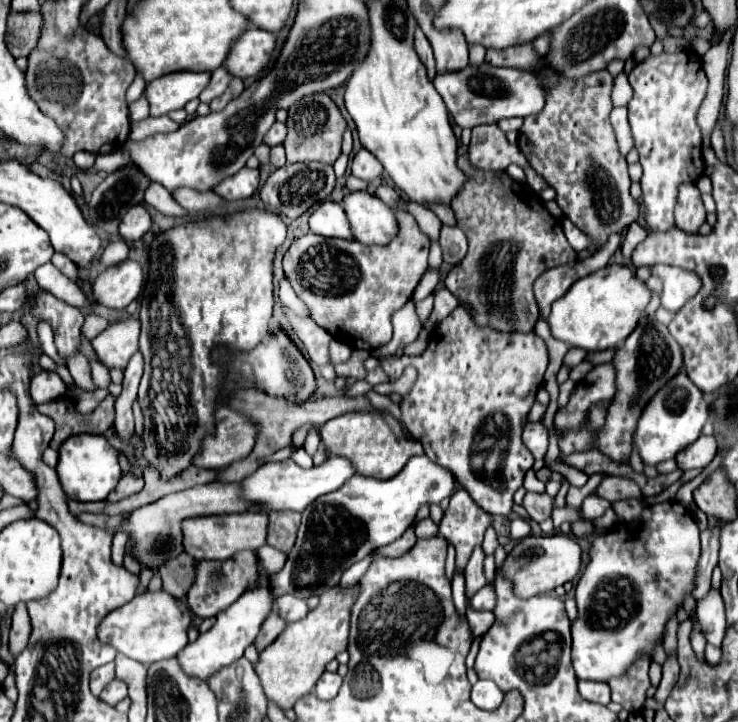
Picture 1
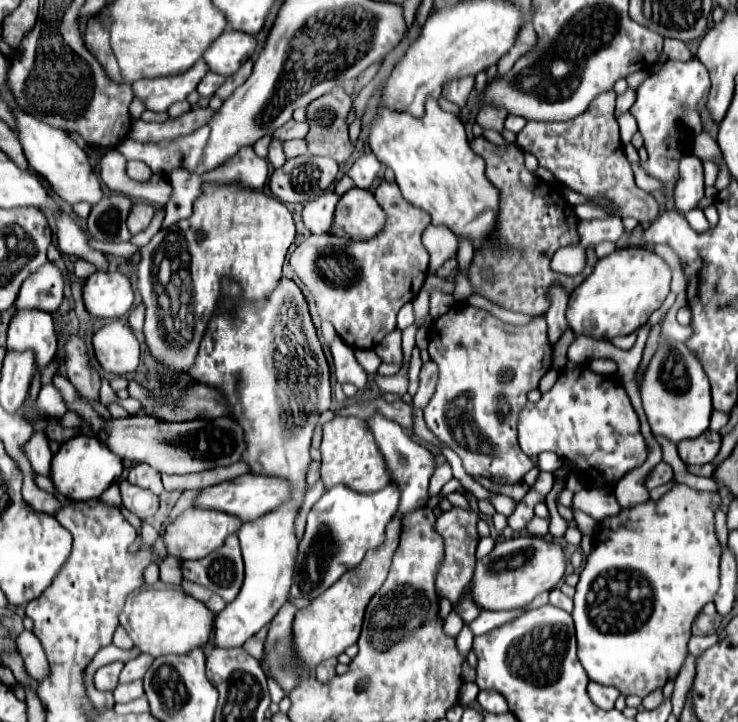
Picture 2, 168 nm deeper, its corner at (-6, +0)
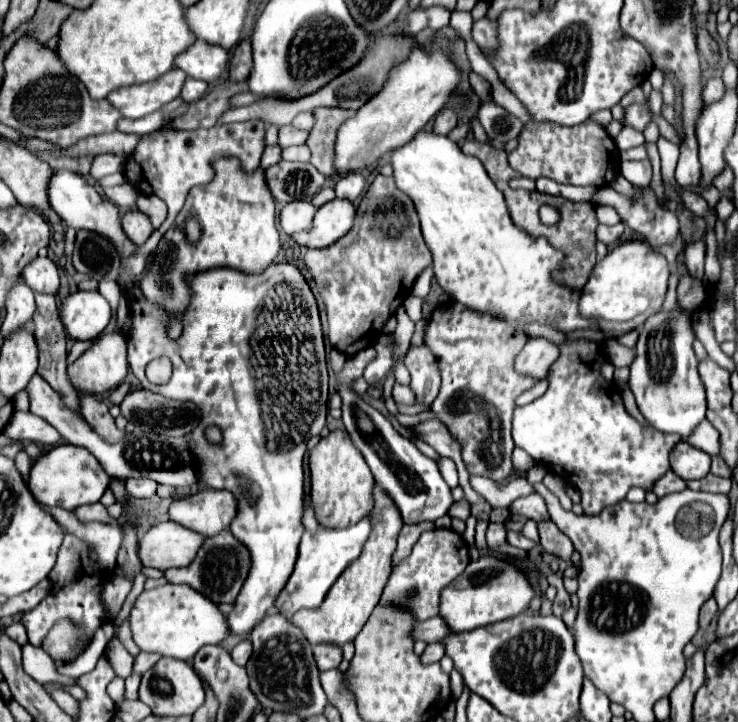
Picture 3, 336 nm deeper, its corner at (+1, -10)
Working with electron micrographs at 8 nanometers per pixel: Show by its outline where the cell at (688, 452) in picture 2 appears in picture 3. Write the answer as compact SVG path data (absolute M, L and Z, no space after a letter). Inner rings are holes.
M680 442L672 448L670 452L670 464L672 470L682 478L682 480L696 480L696 478L704 478L710 472L710 456L700 452L698 448Z

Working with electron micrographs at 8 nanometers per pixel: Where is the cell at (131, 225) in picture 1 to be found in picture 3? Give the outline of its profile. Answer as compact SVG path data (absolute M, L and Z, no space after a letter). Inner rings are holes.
M128 210L122 216L122 228L128 234L128 238L138 246L142 246L150 238L150 234L154 232L150 218L146 214L142 214L140 210Z

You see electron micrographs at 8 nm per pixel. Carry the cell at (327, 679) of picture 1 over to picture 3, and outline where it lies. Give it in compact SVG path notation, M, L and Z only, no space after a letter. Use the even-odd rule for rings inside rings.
M316 644L314 646L314 658L320 670L338 668L342 662L342 648L336 644Z

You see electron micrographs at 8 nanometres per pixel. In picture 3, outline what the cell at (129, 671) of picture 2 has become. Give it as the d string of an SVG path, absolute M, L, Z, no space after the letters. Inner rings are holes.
M140 652L136 658L134 658L134 672L138 674L144 674L148 668L152 668L162 656L156 654L156 652Z

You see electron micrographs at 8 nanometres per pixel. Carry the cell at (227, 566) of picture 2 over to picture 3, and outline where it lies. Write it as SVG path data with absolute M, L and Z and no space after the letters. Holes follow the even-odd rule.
M224 530L216 536L210 536L202 542L196 558L192 560L192 564L184 566L184 568L172 568L164 572L164 578L172 584L188 584L194 590L202 592L206 598L210 598L212 602L220 604L220 602L234 602L246 576L250 570L250 552L248 548L232 536L230 530Z

